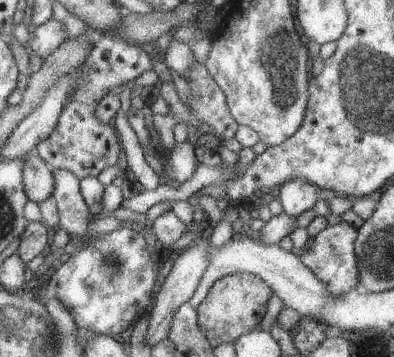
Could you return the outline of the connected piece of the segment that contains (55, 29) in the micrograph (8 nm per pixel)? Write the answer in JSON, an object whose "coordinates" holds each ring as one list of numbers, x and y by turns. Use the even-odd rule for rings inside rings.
{"coordinates":[[49,19,43,24,35,26,32,39,28,38,25,47,29,54,33,53,35,56,44,59,65,39,67,39,67,34,65,34,63,24]]}

